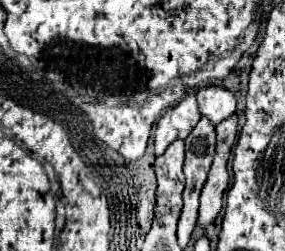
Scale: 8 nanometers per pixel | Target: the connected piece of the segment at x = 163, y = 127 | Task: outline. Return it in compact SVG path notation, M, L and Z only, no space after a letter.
M190 93L186 95L176 107L168 109L164 113L164 117L158 121L156 127L156 137L154 137L154 149L156 155L162 155L162 151L174 141L174 139L184 139L194 125L198 123L200 113L198 113L198 103L196 103L196 95Z

